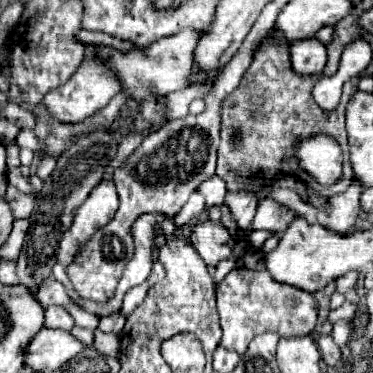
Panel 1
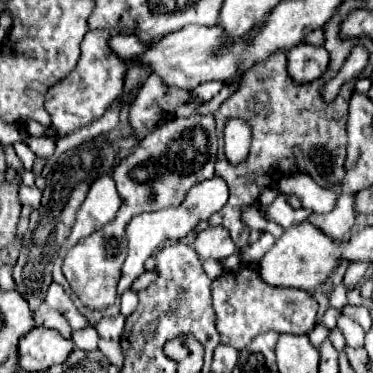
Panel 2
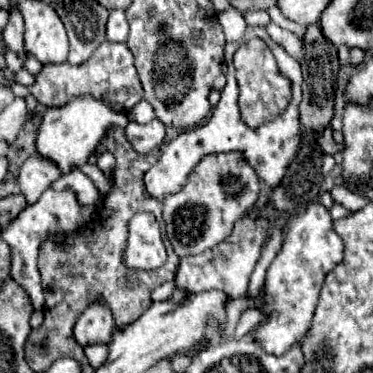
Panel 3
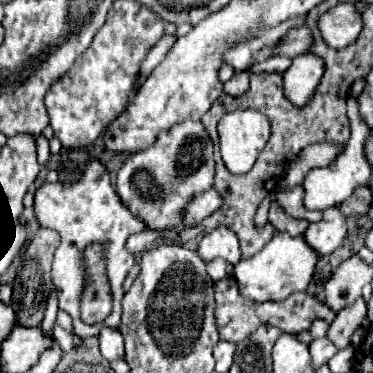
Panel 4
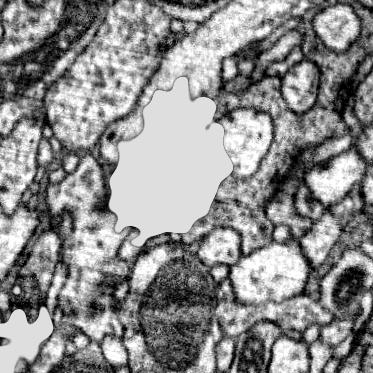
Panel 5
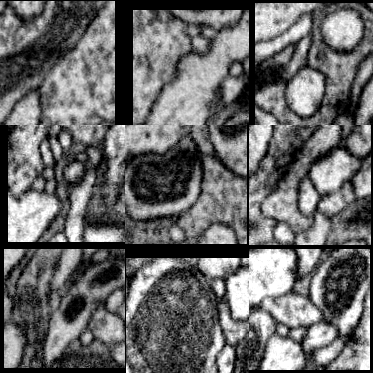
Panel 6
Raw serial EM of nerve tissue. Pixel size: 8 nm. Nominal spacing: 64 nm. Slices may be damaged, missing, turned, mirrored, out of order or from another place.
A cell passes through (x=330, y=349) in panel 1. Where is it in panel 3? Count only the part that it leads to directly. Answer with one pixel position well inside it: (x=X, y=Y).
(x=12, y=34)

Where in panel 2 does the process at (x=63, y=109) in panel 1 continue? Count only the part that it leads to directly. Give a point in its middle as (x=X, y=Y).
(x=81, y=100)

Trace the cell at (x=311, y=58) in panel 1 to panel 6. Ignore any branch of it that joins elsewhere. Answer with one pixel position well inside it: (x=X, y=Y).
(x=304, y=91)

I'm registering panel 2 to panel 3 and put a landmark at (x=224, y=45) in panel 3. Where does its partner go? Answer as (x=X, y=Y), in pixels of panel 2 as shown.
(x=122, y=318)

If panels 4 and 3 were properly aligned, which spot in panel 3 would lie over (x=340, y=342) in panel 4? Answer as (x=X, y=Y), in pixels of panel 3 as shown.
(x=6, y=64)

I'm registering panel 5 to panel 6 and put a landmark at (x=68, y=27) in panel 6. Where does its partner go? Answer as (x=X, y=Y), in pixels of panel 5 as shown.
(x=77, y=26)

